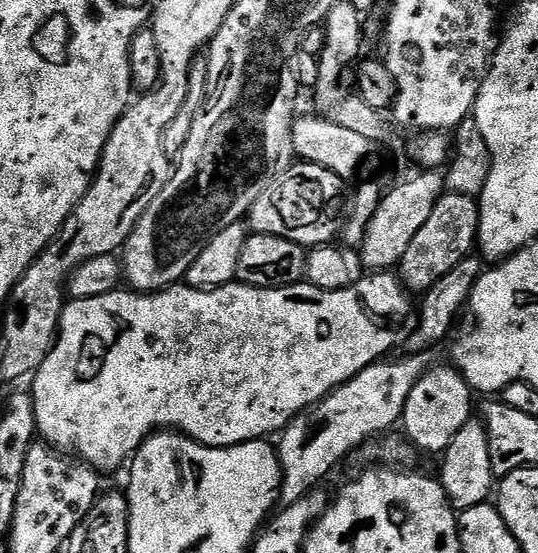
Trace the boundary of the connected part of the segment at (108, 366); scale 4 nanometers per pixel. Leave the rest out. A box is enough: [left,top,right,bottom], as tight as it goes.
[30,271,414,471]

